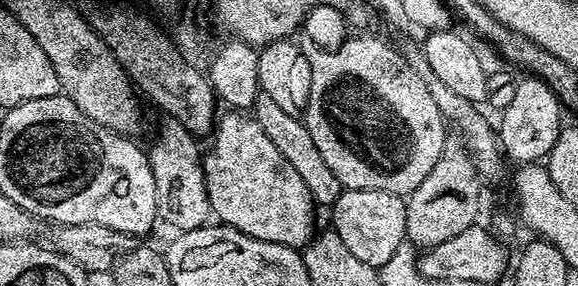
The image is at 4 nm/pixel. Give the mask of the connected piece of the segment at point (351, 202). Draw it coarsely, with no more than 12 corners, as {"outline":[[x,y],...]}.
{"outline":[[342,188],[332,232],[362,263],[406,244],[402,194]]}

